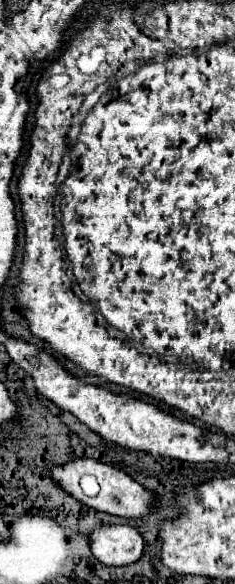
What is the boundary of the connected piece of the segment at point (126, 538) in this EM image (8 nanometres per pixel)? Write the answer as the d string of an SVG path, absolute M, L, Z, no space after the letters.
M123 524L99 526L89 534L91 552L105 566L127 566L143 556L143 536Z

